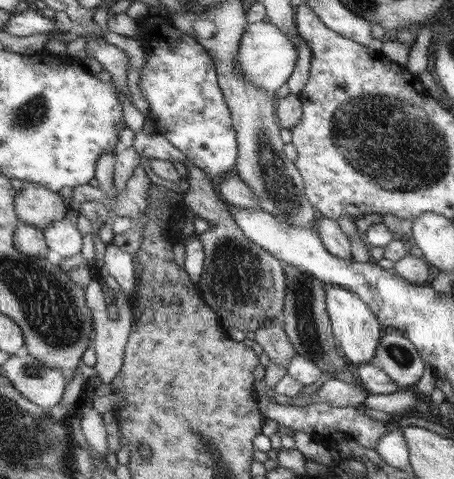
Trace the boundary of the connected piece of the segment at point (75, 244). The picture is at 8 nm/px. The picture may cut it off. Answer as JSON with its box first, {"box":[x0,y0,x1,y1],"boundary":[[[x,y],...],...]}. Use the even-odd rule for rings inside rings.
{"box":[43,215,84,259],"boundary":[[[65,215],[47,225],[43,234],[48,250],[61,255],[63,259],[77,253],[84,253],[83,233],[75,223],[74,215]]]}

